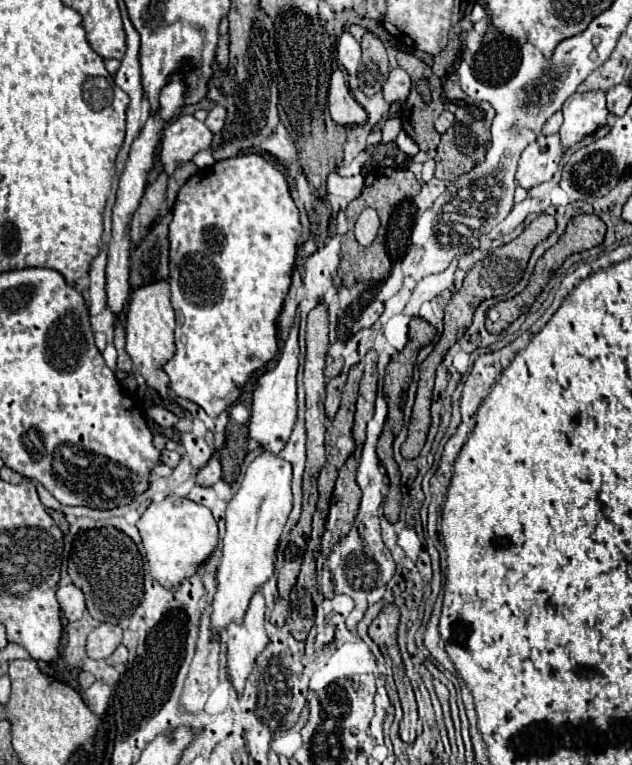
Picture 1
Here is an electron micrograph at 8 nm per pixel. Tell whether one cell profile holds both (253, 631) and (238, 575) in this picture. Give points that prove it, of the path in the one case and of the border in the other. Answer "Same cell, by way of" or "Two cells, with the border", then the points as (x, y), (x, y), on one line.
Two cells, with the border (224, 634), (226, 629), (229, 627), (229, 624), (243, 623), (250, 601), (253, 599), (253, 596), (258, 591), (260, 591)

